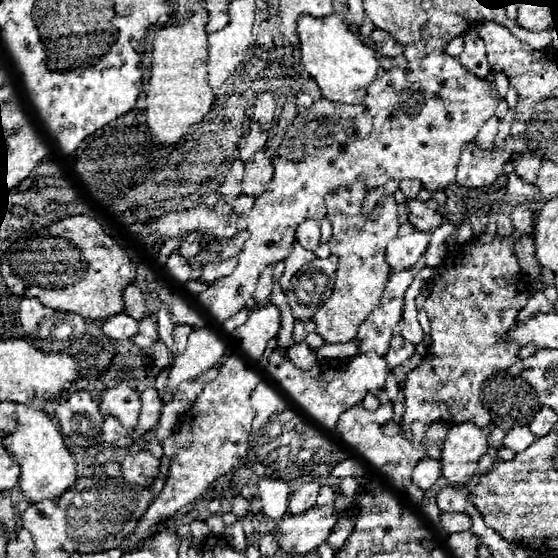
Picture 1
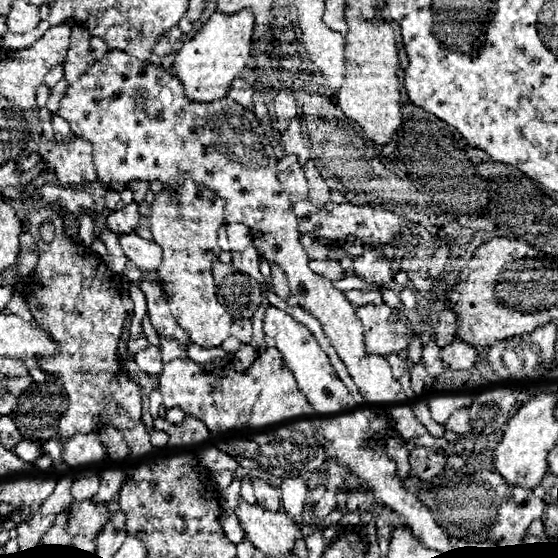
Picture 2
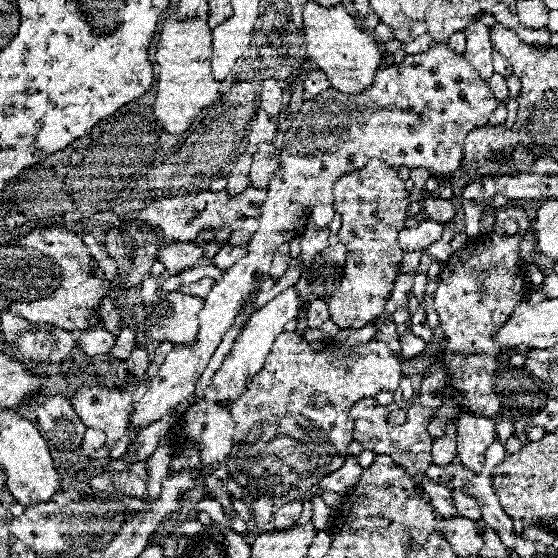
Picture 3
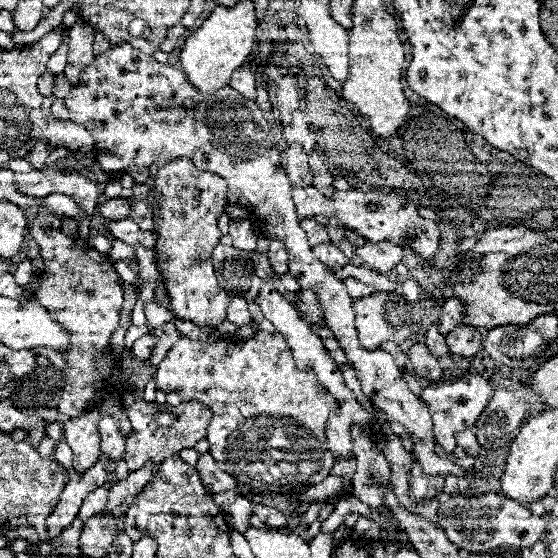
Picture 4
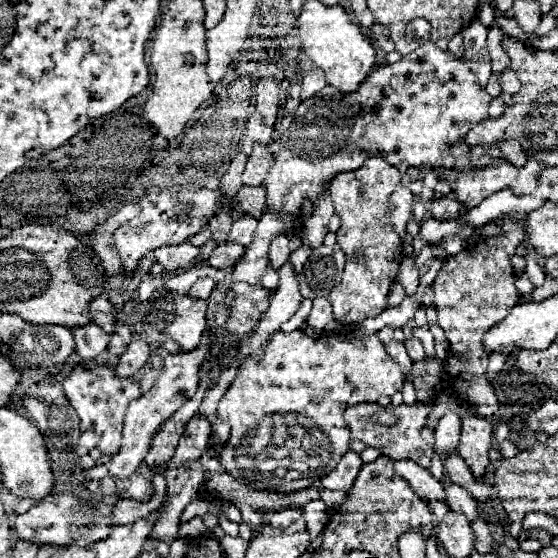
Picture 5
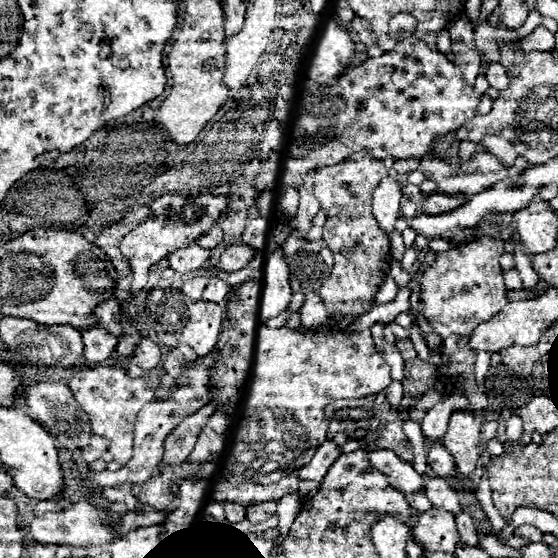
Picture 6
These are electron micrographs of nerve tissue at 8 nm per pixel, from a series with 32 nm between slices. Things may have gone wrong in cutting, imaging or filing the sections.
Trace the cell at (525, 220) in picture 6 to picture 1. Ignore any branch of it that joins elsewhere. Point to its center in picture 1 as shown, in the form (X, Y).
(553, 242)

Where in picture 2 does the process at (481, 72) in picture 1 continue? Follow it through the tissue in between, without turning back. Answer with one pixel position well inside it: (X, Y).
(80, 56)

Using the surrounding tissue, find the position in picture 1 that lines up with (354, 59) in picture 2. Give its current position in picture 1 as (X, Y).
(193, 60)

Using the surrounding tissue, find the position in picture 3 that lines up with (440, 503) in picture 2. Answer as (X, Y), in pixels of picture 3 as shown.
(115, 520)

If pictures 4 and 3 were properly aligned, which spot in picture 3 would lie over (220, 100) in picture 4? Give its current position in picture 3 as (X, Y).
(337, 100)

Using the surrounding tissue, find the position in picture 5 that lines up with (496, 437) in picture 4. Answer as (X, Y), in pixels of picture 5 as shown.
(61, 437)

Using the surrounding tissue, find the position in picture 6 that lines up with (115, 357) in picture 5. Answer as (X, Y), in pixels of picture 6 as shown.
(126, 360)

